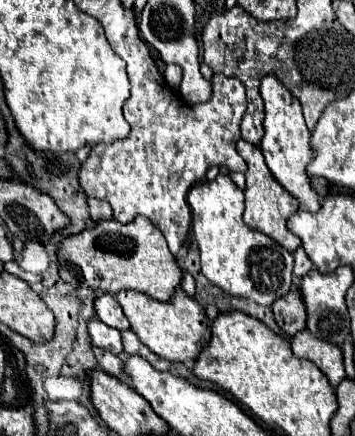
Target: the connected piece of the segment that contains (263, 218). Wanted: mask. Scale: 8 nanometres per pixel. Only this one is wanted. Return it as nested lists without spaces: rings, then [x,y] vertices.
[[[240,140],[238,142],[238,154],[246,160],[248,164],[248,170],[246,170],[246,208],[244,208],[244,222],[250,226],[250,228],[256,228],[264,234],[268,234],[270,238],[274,238],[278,244],[282,244],[286,250],[294,252],[298,246],[300,246],[300,238],[296,234],[292,234],[288,228],[286,228],[286,220],[290,218],[290,214],[294,214],[300,204],[298,200],[286,192],[280,182],[270,174],[266,162],[264,162],[264,156],[262,156],[262,150],[256,146],[256,144],[250,144],[246,140]]]

